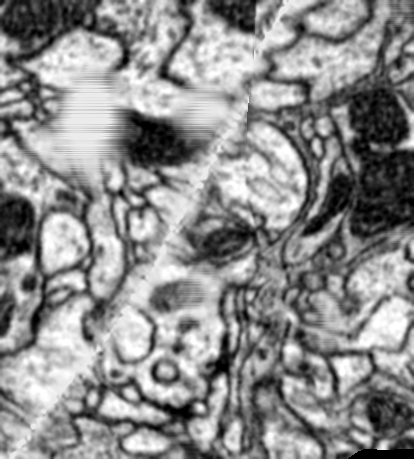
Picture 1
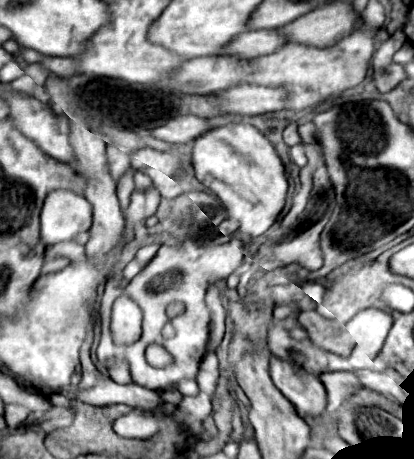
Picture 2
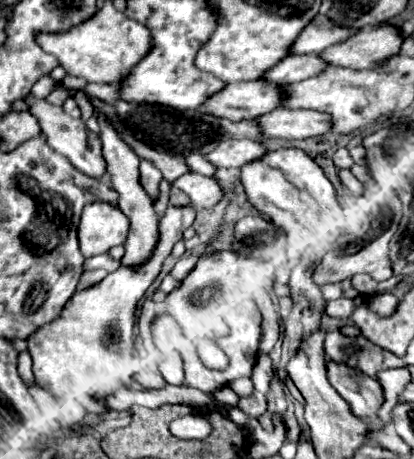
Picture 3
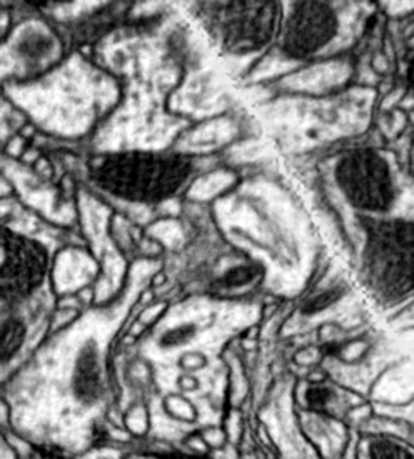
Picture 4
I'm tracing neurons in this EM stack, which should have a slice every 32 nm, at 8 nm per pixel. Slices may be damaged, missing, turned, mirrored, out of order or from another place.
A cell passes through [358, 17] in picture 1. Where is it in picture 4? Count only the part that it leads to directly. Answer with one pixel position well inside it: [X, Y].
[315, 80]

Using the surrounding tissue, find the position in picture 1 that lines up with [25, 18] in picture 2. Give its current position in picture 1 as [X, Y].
[38, 60]

